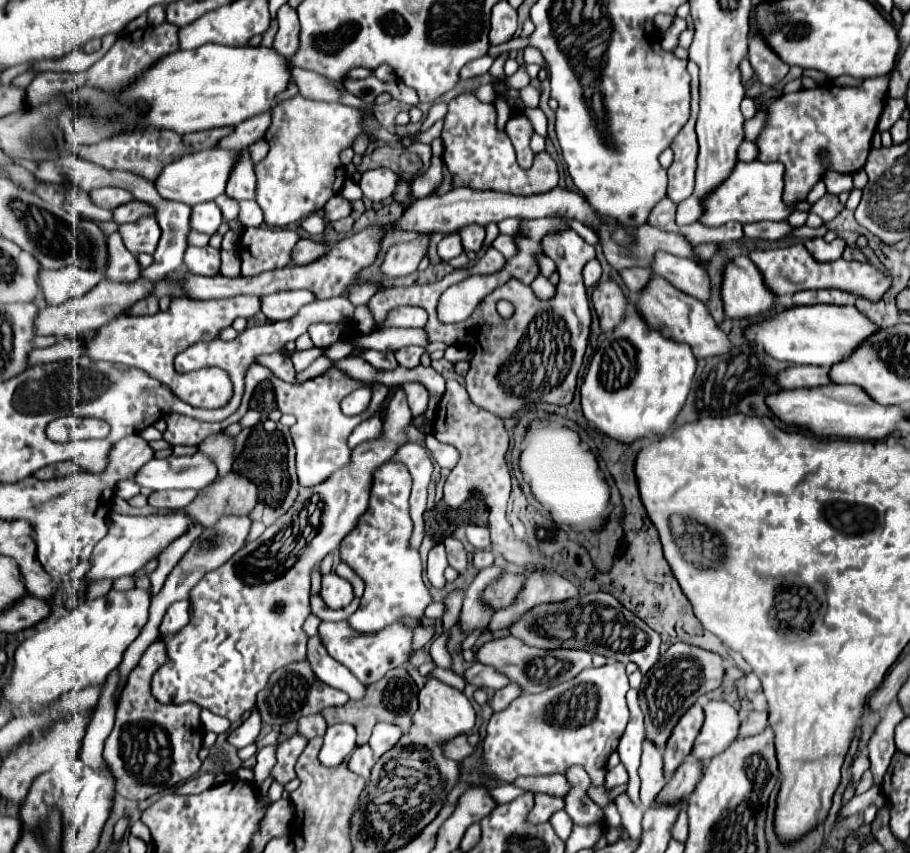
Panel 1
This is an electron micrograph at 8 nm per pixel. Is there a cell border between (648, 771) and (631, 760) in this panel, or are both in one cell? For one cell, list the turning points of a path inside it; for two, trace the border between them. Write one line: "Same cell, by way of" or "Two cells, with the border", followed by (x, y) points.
Two cells, with the border (643, 808), (640, 801), (640, 778), (638, 775), (638, 769), (640, 766), (642, 745), (646, 739)

